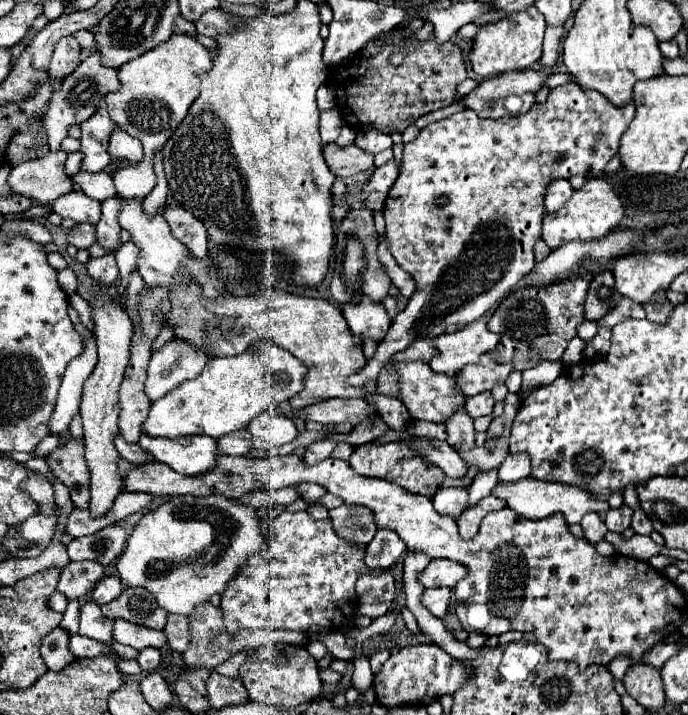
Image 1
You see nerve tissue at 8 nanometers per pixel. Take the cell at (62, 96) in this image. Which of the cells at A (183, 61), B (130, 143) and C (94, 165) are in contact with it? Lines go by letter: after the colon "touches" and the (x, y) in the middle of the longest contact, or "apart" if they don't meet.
A: touches (116, 89)
B: apart
C: touches (92, 113)

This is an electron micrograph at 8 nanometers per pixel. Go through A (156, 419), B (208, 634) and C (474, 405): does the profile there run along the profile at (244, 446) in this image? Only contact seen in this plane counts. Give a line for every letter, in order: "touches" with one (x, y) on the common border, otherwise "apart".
A: touches (230, 432)
B: apart
C: apart

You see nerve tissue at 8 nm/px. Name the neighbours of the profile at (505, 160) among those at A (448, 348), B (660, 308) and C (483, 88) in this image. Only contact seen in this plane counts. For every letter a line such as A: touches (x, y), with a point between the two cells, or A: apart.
A: touches (469, 324)
B: apart
C: touches (488, 117)

